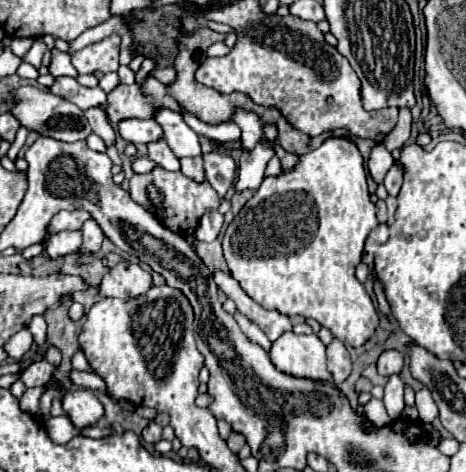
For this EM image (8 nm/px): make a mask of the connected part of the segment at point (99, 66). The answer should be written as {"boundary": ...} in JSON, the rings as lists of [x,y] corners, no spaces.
{"boundary":[[[112,33],[100,43],[88,45],[72,55],[72,65],[78,73],[112,73],[118,69],[118,53],[120,53],[120,33]]]}

